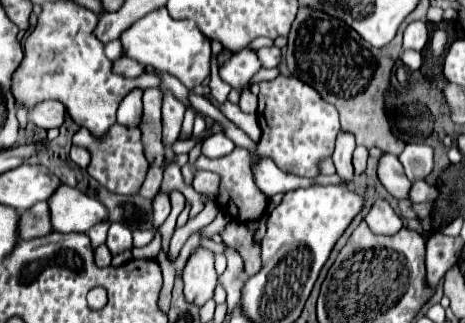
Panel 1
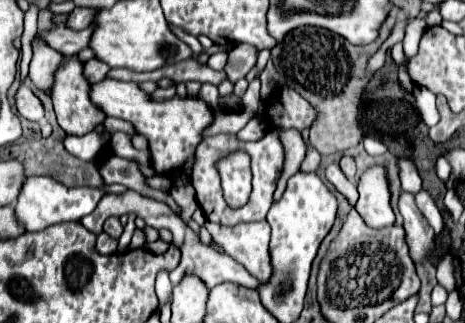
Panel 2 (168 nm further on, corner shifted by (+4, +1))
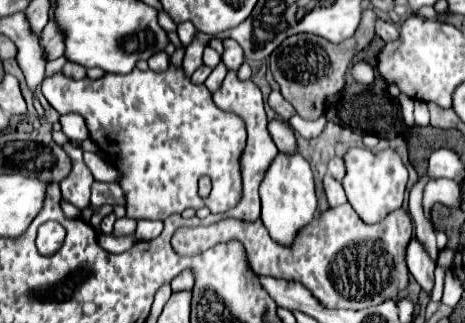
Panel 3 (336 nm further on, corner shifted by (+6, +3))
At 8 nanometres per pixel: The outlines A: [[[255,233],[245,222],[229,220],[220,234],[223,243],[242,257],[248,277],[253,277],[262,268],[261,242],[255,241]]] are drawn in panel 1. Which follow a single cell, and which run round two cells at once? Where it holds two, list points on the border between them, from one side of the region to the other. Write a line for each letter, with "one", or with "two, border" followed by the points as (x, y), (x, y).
A: one

